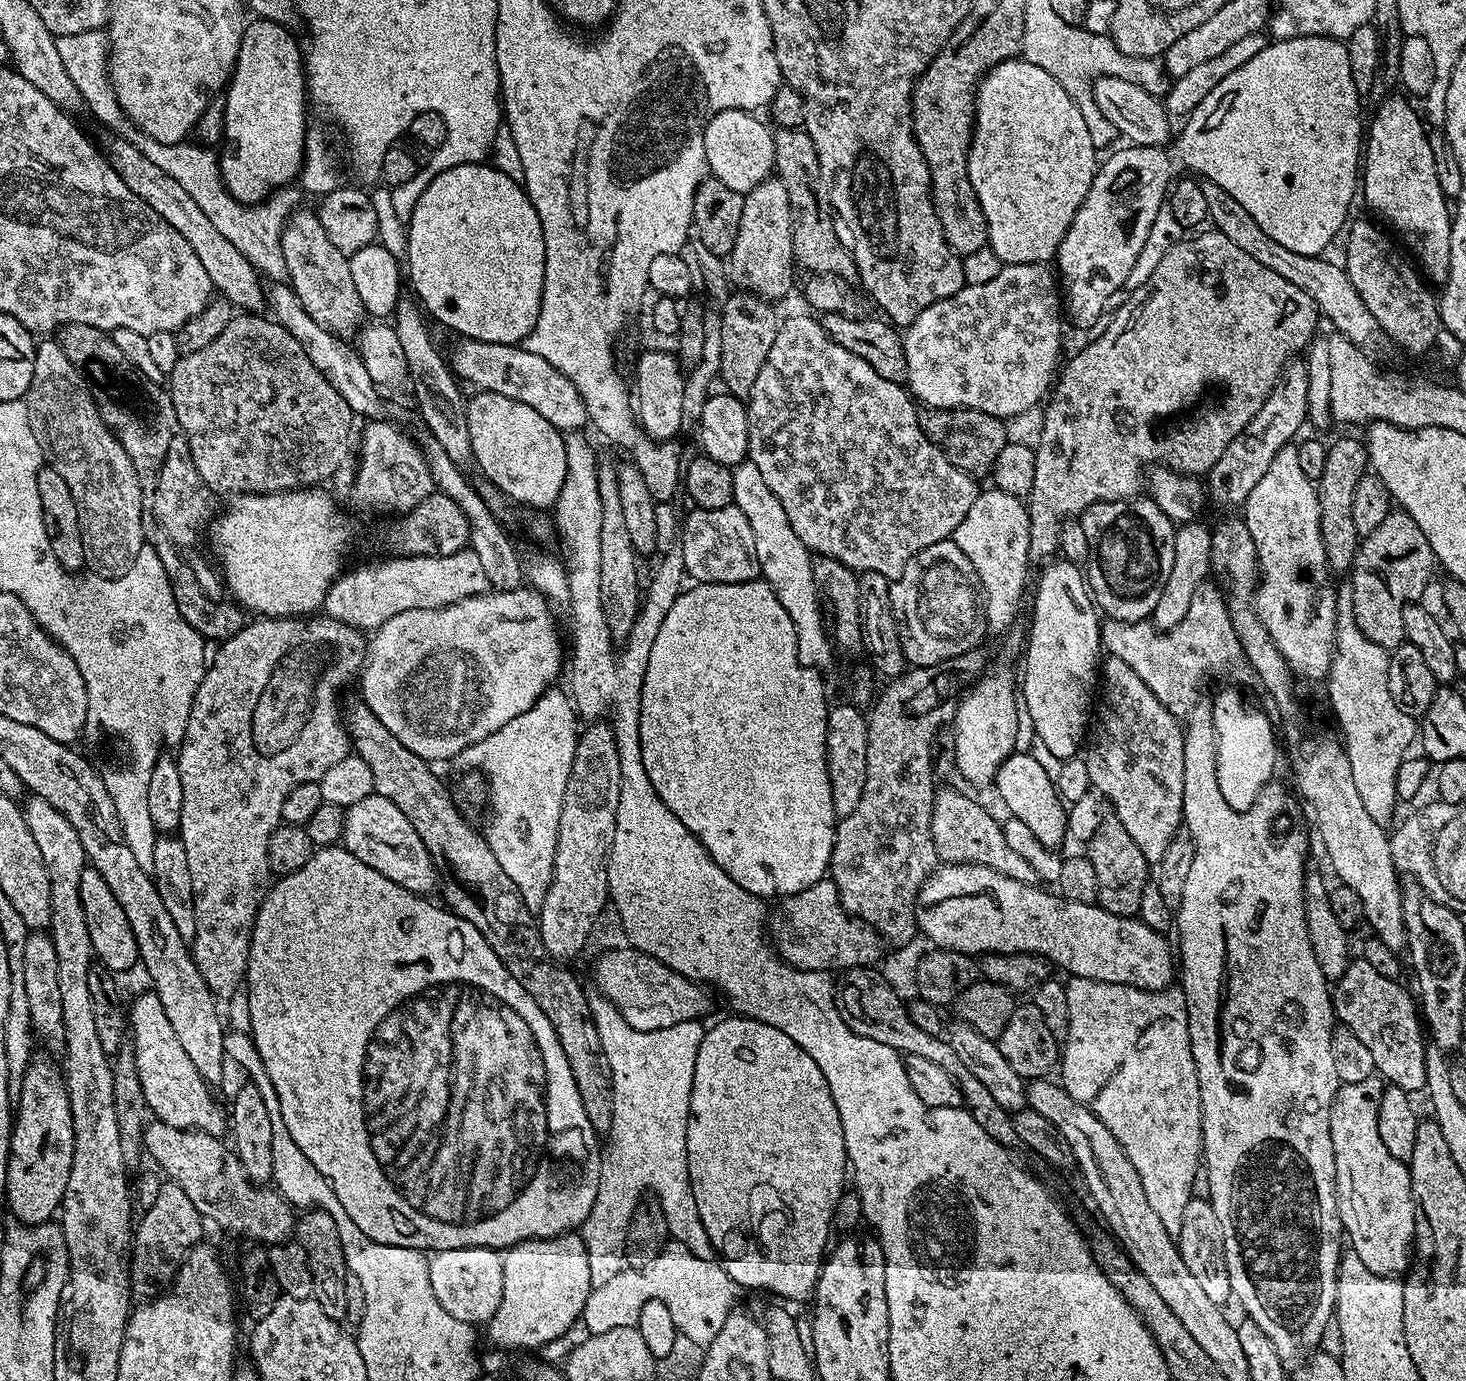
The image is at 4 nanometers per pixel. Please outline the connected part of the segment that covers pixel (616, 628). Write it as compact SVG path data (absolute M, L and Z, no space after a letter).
M601 459L596 466L598 478L598 498L602 498L602 530L600 531L600 597L602 598L602 614L606 614L606 626L610 630L613 641L623 642L628 639L634 626L636 616L642 603L642 588L640 592L640 572L636 569L638 557L630 542L630 533L626 530L626 521L622 511L622 494L618 494L617 465Z

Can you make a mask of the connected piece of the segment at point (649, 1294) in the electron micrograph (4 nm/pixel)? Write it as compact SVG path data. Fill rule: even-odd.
M675 1242L665 1244L663 1250L643 1270L625 1270L614 1274L610 1282L593 1288L582 1317L584 1332L597 1336L618 1326L636 1327L639 1311L651 1299L660 1299L670 1310L674 1326L684 1340L707 1346L722 1330L730 1311L728 1305L730 1281L724 1265L716 1260L703 1260L688 1252L686 1246Z

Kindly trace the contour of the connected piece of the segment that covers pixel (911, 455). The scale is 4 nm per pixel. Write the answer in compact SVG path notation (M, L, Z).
M815 315L792 316L776 329L774 346L770 346L770 354L766 354L766 362L758 379L754 382L752 393L746 398L749 422L749 448L747 459L758 466L766 486L782 502L782 510L786 510L786 518L790 518L790 526L794 526L794 534L802 538L809 552L818 556L829 556L842 562L847 568L859 574L861 572L877 572L886 574L888 580L896 580L902 570L926 546L934 546L934 542L942 542L951 537L952 531L966 518L966 510L974 506L974 498L978 494L977 481L968 473L958 470L949 462L941 445L930 442L926 434L922 434L922 426L918 426L917 405L913 397L899 383L887 381L857 355L852 354L838 342L832 340Z

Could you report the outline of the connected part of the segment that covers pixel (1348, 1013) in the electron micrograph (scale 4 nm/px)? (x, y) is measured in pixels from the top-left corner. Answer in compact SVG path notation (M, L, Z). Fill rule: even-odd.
M1356 958L1331 989L1332 1010L1337 1021L1354 1030L1354 1035L1366 1045L1366 1050L1370 1050L1377 1073L1391 1087L1416 1094L1426 1082L1426 1028L1417 1001L1409 989L1408 992L1400 982L1382 978L1370 962Z

